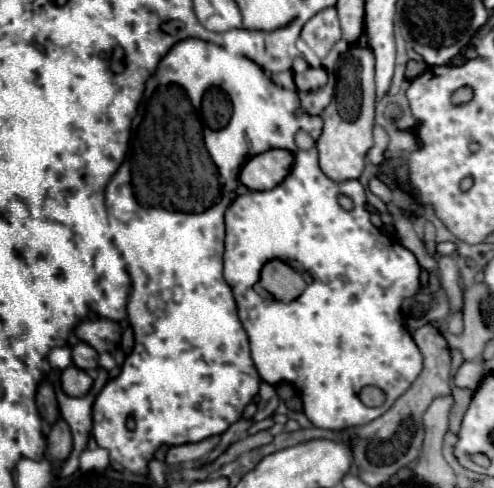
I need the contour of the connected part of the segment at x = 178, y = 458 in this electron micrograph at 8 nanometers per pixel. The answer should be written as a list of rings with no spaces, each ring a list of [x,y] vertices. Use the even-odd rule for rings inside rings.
[[[212,436],[212,438],[208,438],[204,442],[198,442],[198,444],[174,446],[166,454],[166,464],[184,464],[184,462],[200,460],[204,454],[208,454],[210,450],[214,450],[216,444],[218,444],[218,436]]]

